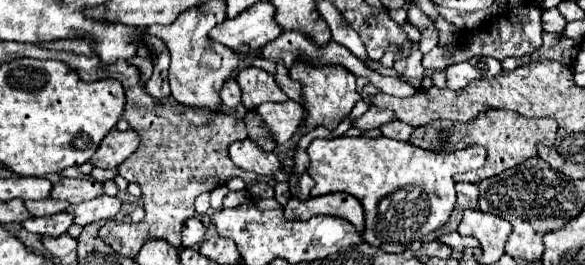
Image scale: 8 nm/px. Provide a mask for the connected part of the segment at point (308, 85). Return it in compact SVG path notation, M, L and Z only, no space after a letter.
M300 60L296 62L296 66L290 68L290 76L304 84L304 108L306 108L304 126L308 130L318 126L326 126L328 130L334 130L360 100L360 94L356 92L356 78L354 74L348 74L344 66L314 66Z

